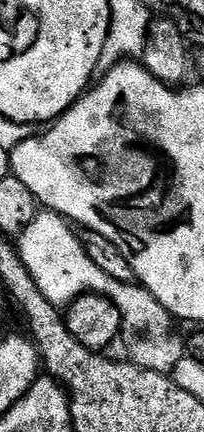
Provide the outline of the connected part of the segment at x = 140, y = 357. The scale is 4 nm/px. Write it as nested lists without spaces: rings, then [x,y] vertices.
[[[41,210],[38,211],[36,218],[31,222],[31,226],[27,226],[16,241],[17,253],[27,270],[29,270],[33,280],[35,280],[35,284],[37,284],[41,294],[58,308],[68,307],[78,297],[84,295],[98,295],[108,298],[120,312],[122,327],[126,331],[138,331],[144,335],[132,346],[131,355],[129,355],[130,361],[149,371],[166,375],[172,373],[174,366],[184,359],[185,342],[183,338],[181,340],[169,335],[168,328],[173,323],[173,318],[169,315],[169,312],[153,294],[141,285],[118,282],[115,278],[110,278],[103,273],[103,270],[99,269],[99,266],[96,266],[95,262],[87,257],[87,250],[83,250],[80,235],[76,231],[72,232],[72,230],[74,231],[70,221],[66,220],[65,217],[59,216],[55,212]]]

